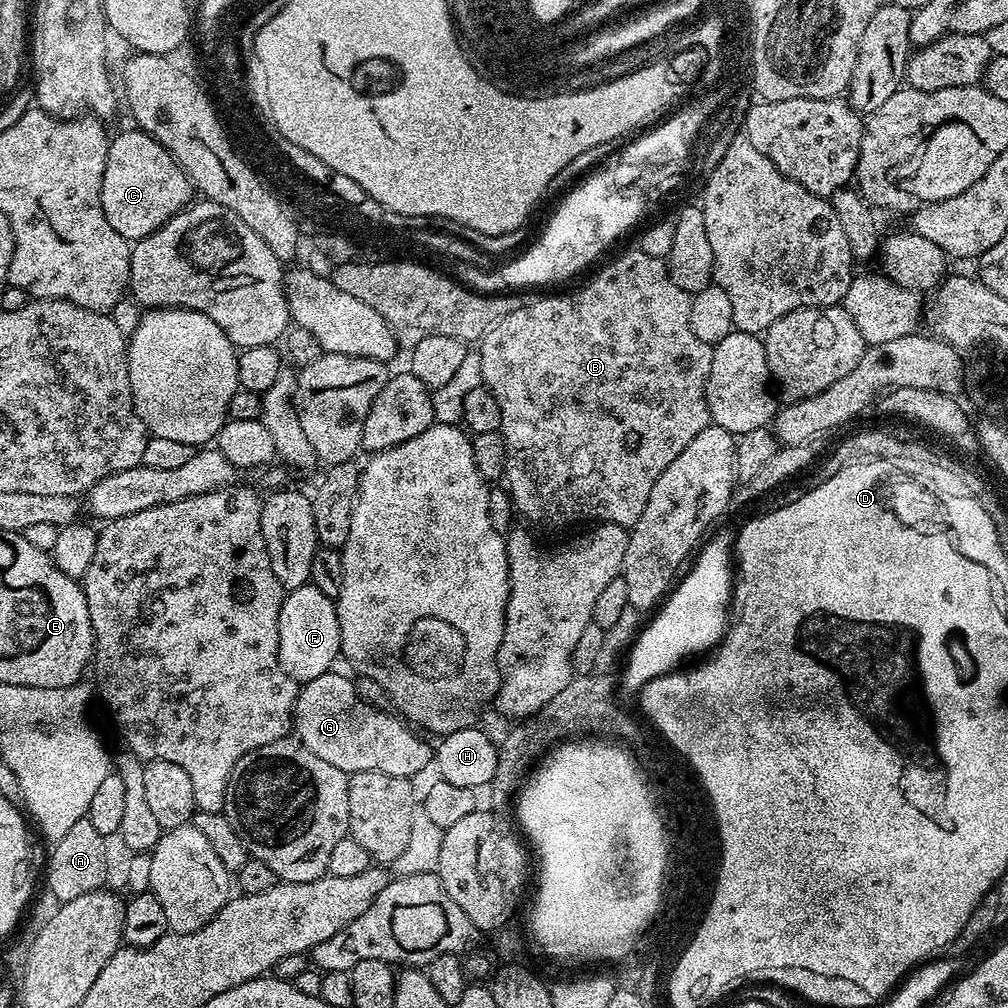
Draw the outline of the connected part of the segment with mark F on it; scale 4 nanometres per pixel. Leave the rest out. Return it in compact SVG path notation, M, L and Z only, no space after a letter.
M311 582L303 584L301 588L291 589L285 595L282 610L278 614L278 662L282 666L282 670L286 670L286 674L290 678L294 678L297 685L302 686L322 674L331 672L331 663L338 655L341 655L340 631L338 630L335 599L324 594Z

